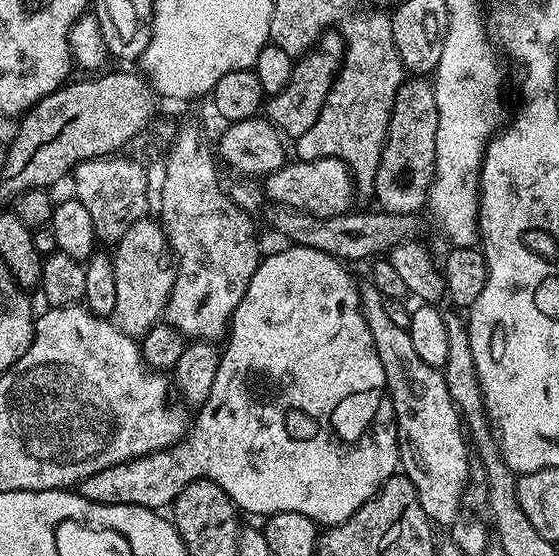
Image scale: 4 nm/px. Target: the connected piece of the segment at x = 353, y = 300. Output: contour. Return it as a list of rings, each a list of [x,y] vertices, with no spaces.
[[[288,244],[285,247],[285,250],[280,250],[269,258],[268,255],[261,257],[260,266],[254,272],[238,308],[232,314],[230,329],[223,343],[225,346],[222,346],[218,376],[214,376],[210,396],[204,405],[199,407],[197,424],[195,421],[186,437],[175,446],[157,450],[156,453],[141,458],[132,458],[122,464],[114,464],[110,468],[102,468],[102,472],[94,472],[94,476],[86,476],[78,483],[78,492],[83,498],[98,504],[130,504],[163,511],[171,507],[176,495],[194,479],[208,478],[221,486],[229,500],[245,515],[248,513],[267,516],[278,512],[298,512],[321,527],[331,528],[354,516],[354,512],[358,512],[358,508],[362,508],[366,500],[373,498],[383,482],[397,473],[400,465],[400,441],[396,435],[396,413],[392,407],[392,397],[388,395],[386,372],[382,370],[382,360],[378,358],[374,336],[370,336],[370,328],[360,311],[360,288],[357,279],[352,279],[352,274],[348,271],[351,269],[332,254],[309,246]]]

